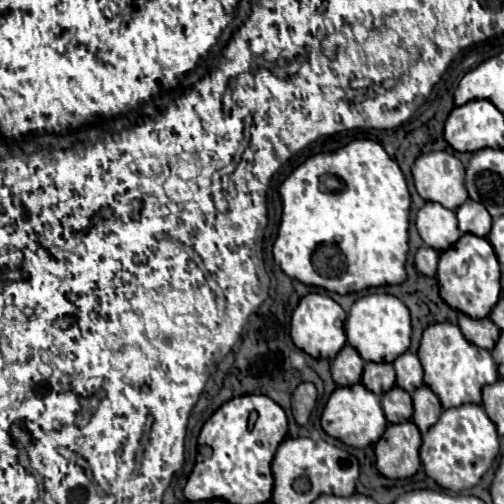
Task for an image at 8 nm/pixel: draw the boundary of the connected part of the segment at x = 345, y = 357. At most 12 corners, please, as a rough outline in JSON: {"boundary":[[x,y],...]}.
{"boundary":[[350,344],[332,360],[338,386],[358,384],[364,360]]}

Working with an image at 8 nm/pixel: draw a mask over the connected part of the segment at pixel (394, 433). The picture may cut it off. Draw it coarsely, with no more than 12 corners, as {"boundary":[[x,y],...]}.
{"boundary":[[414,422],[388,426],[374,450],[386,478],[420,468]]}

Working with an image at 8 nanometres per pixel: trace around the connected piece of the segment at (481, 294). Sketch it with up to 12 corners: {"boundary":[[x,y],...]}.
{"boundary":[[464,234],[440,254],[442,300],[484,318],[500,300],[486,238]]}

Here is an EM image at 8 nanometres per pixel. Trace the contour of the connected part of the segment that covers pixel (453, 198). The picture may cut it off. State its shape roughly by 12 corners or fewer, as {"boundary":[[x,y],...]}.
{"boundary":[[448,152],[416,158],[418,194],[456,210],[468,192],[464,164]]}

